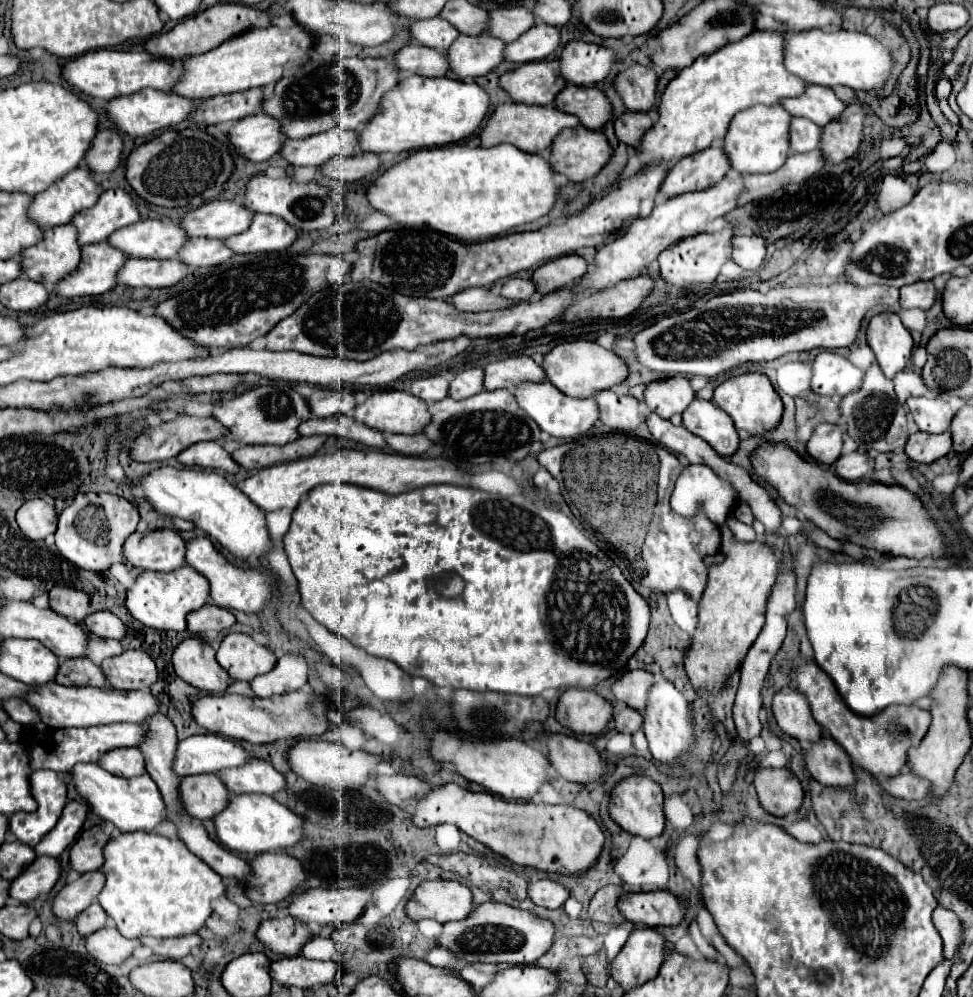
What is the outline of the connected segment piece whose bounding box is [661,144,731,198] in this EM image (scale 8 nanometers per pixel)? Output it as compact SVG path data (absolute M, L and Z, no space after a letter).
M715 144L699 154L689 154L675 162L661 186L661 194L677 196L683 192L705 190L719 182L731 170L731 162L727 160L727 152Z

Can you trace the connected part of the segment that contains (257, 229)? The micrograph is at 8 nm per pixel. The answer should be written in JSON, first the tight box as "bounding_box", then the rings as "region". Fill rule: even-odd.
{"bounding_box":[225,214,299,254],"region":[[[255,214],[249,230],[227,238],[225,244],[237,254],[259,254],[287,250],[297,238],[299,230],[287,226],[283,218],[275,218],[273,214]]]}

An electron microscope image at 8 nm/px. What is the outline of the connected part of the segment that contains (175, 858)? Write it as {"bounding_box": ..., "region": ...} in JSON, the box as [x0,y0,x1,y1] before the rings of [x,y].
{"bounding_box":[99,832,225,938],"region":[[[131,832],[111,838],[105,846],[103,872],[107,880],[99,894],[99,904],[115,920],[125,938],[177,938],[197,934],[205,926],[205,920],[213,914],[211,902],[225,896],[225,886],[217,872],[213,872],[201,858],[191,854],[181,840],[169,840],[155,832]]]}

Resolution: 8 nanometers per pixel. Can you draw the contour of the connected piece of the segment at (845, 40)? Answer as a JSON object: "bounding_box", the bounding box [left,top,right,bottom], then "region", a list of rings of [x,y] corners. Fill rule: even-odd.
{"bounding_box":[785,30,895,90],"region":[[[807,30],[789,34],[785,44],[785,66],[809,84],[819,86],[849,86],[853,90],[883,90],[891,78],[895,60],[887,46],[865,32],[849,30]]]}

